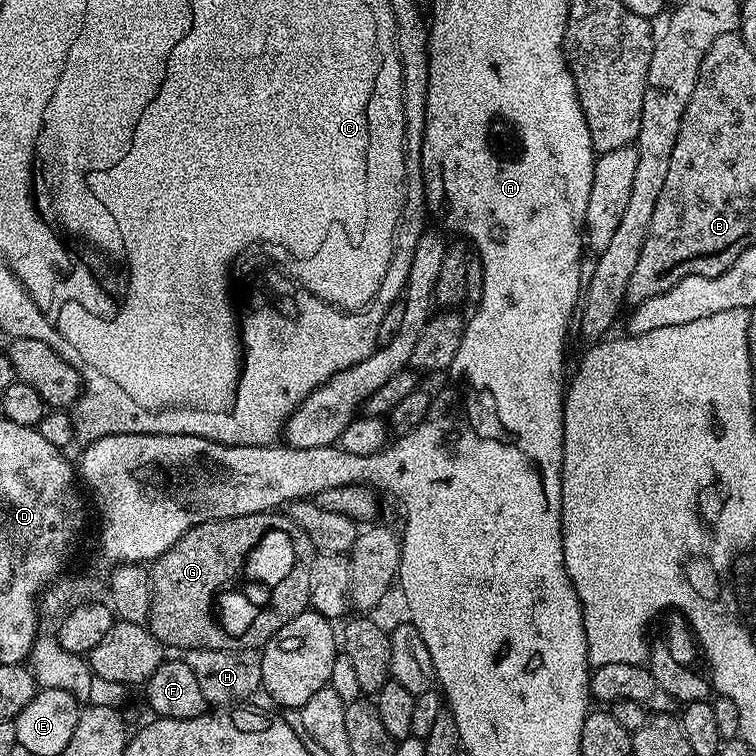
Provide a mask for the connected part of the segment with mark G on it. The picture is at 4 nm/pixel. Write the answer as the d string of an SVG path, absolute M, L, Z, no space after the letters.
M280 510L242 514L225 520L207 520L198 526L194 526L182 538L178 538L178 542L174 542L174 546L170 546L170 550L166 550L166 554L162 554L150 564L152 605L146 621L148 631L154 633L156 639L168 650L171 648L222 650L233 647L234 637L224 632L222 624L214 615L214 601L221 590L227 589L231 585L228 583L239 572L245 571L247 558L252 548L268 531L274 530L288 532L296 542L305 539L304 531Z

